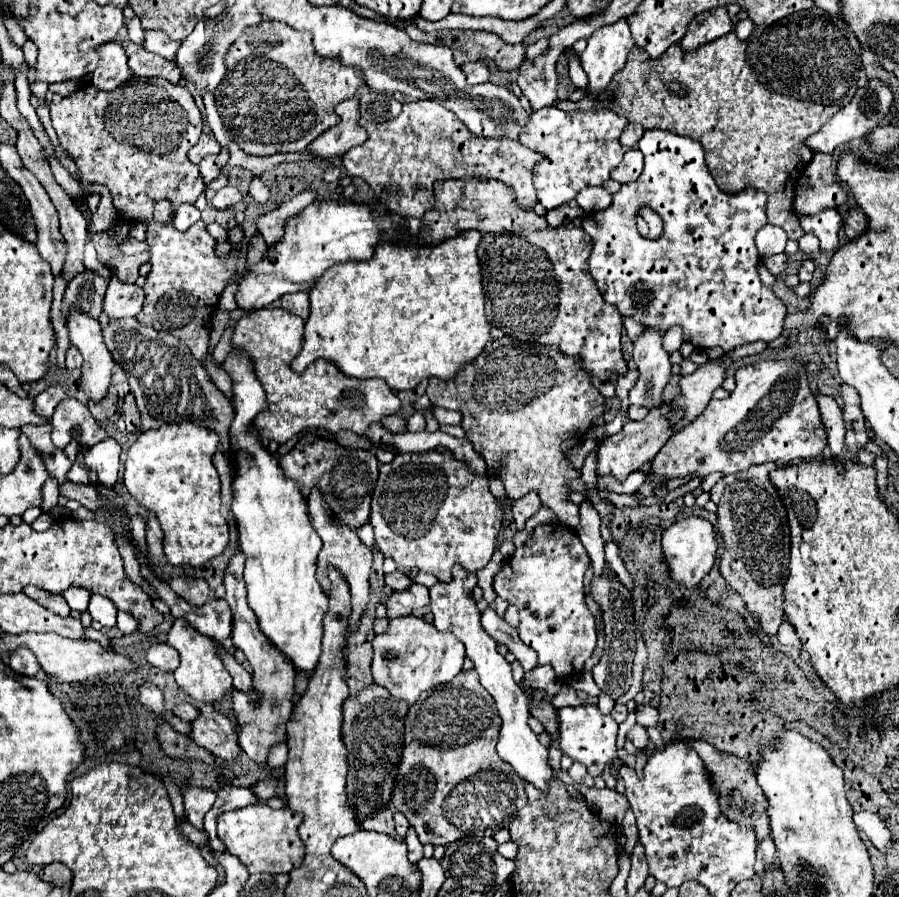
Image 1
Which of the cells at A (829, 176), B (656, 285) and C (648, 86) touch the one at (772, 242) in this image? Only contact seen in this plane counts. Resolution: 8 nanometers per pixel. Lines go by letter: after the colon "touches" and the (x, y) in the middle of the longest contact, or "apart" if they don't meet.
A: apart
B: touches (755, 242)
C: touches (780, 227)

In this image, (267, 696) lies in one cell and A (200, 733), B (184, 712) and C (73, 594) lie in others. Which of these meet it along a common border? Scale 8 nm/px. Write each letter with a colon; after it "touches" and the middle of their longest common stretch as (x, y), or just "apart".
A: touches (238, 734)
B: apart
C: apart

